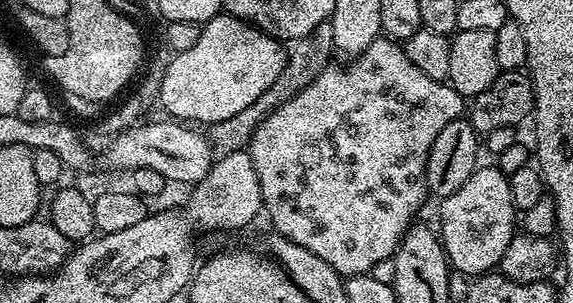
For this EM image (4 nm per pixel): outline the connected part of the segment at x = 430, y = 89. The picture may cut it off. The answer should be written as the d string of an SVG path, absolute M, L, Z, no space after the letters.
M379 36L363 54L357 55L354 62L345 70L342 66L330 64L326 69L312 80L296 96L289 98L284 104L280 104L268 117L256 128L252 136L248 151L252 164L255 165L256 174L259 176L260 192L262 193L262 204L265 217L270 217L273 233L282 234L292 244L300 244L300 248L308 248L308 252L316 252L324 264L332 264L336 272L343 276L352 274L368 274L380 260L393 258L398 251L398 245L402 243L402 238L409 232L414 218L422 210L422 205L428 199L426 189L426 165L428 164L428 152L432 144L436 144L436 136L440 136L440 131L447 124L452 124L452 120L463 117L464 99L450 87L449 82L432 80L425 72L420 72L412 60L408 60L405 49L397 41L393 41L386 36Z

